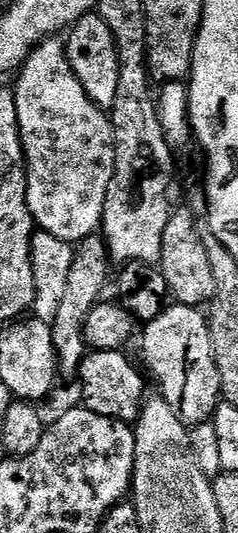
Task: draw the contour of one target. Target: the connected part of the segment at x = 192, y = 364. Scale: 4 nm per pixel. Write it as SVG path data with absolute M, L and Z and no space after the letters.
M166 305L160 316L149 322L139 334L141 336L141 354L149 365L148 373L157 377L161 385L160 397L167 400L171 412L179 416L179 420L187 428L203 425L217 413L219 403L222 401L221 381L219 380L219 368L215 364L215 356L211 348L211 336L206 315L195 306Z

